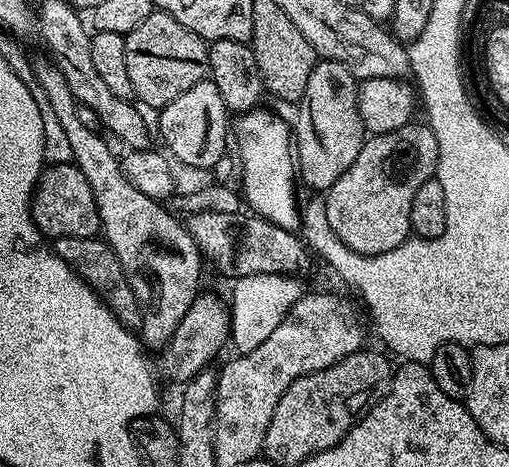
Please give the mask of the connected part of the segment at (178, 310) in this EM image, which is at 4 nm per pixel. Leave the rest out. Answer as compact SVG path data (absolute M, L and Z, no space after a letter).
M45 62L38 65L36 80L40 83L39 91L47 98L70 142L73 151L71 163L86 174L86 182L90 182L90 190L94 190L103 239L114 250L118 262L122 262L122 270L138 298L142 310L138 335L149 349L160 348L163 344L165 347L201 291L200 247L182 220L171 216L161 201L142 194L142 190L126 178L120 156L112 153L111 146L100 137L101 133L81 123L78 119L79 104L55 64Z

